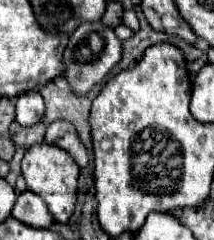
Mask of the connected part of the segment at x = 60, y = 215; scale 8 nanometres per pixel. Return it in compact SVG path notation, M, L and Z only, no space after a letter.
M48 143L32 145L26 149L26 155L22 159L22 175L28 183L28 189L38 197L42 197L42 201L48 205L50 215L58 223L66 223L76 205L76 189L78 189L78 175L80 175L76 161L60 147Z

